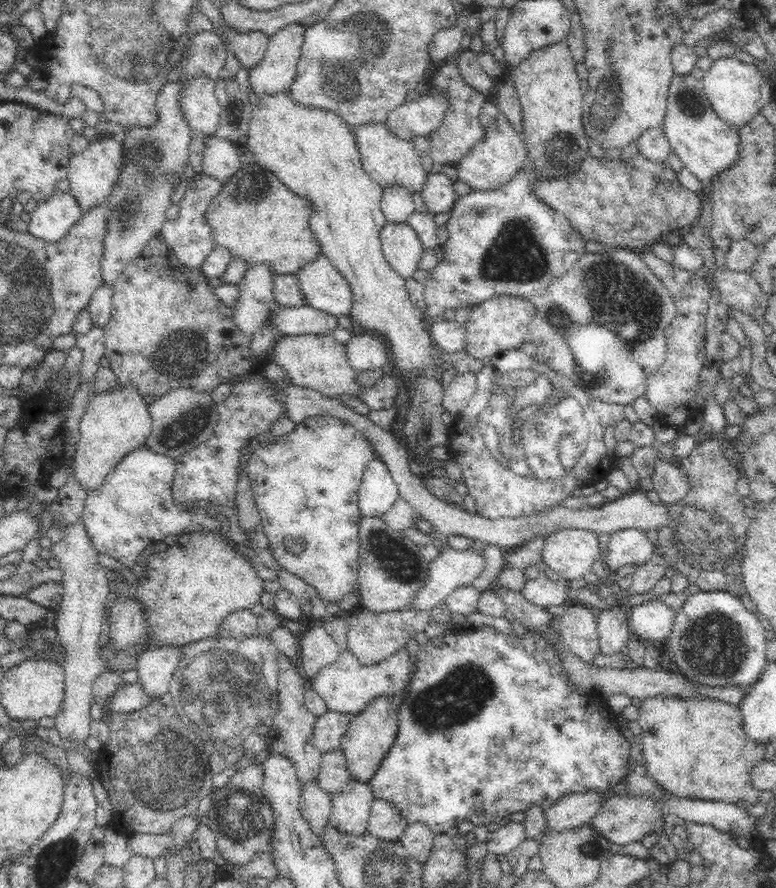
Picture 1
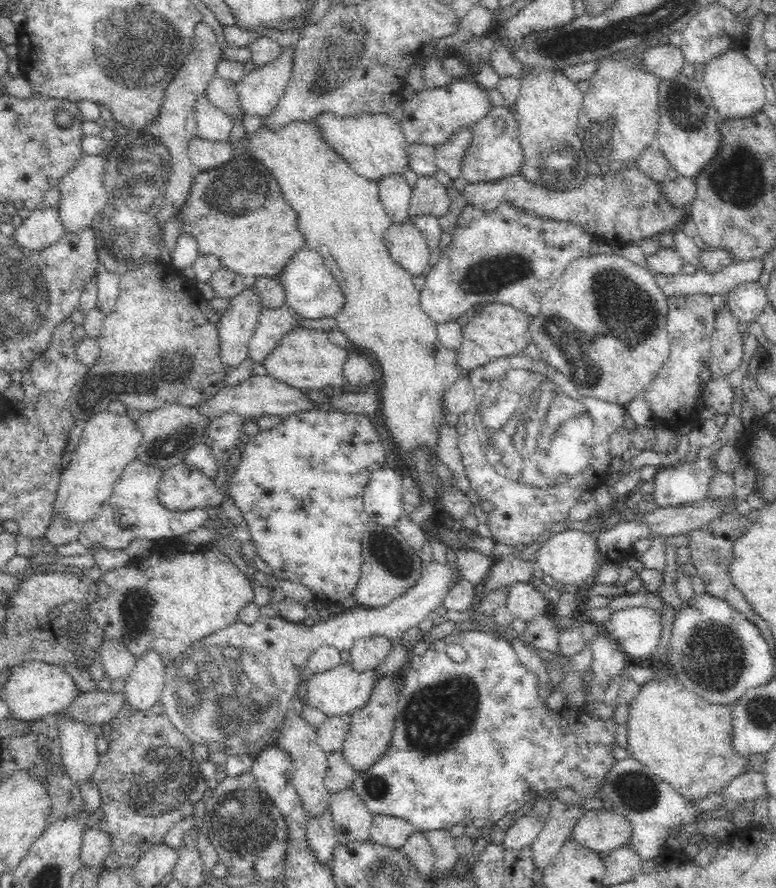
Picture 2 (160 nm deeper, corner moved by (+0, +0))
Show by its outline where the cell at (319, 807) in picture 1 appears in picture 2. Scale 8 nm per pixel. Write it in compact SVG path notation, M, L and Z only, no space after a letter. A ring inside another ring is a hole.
M329 810L320 816L307 820L307 843L315 852L318 862L328 865L332 860L332 852L337 844L335 830L333 829L333 816Z

